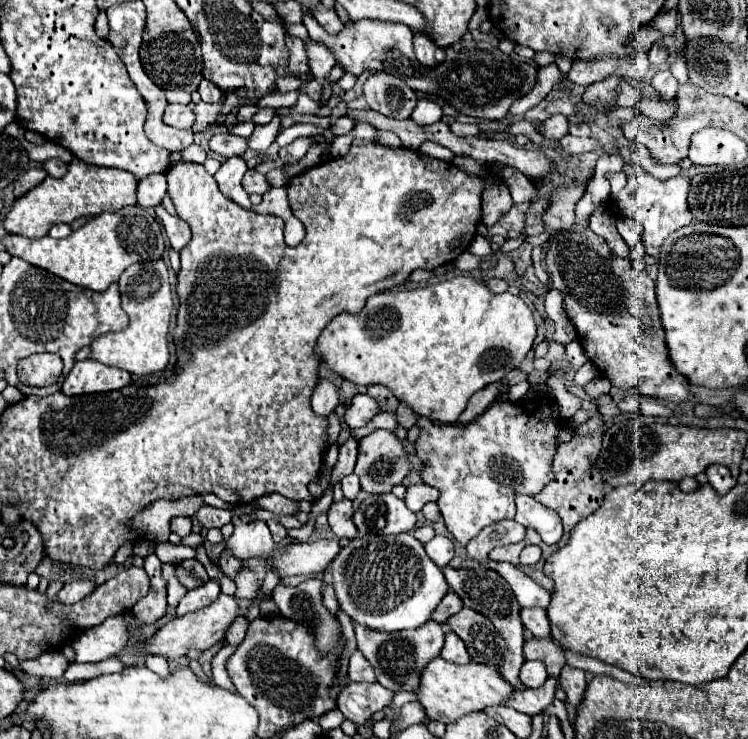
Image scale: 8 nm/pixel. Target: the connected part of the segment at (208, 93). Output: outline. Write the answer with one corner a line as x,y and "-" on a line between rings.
206,79
200,83
198,93
202,95
202,101
206,101
206,103
214,103
214,101
220,101
224,97
224,91
218,85
214,85
212,81
206,81

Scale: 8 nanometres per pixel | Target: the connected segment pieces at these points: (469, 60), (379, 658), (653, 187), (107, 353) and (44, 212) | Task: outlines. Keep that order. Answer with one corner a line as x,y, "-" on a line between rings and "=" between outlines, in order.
304,11
304,25
308,29
310,39
316,43
326,45
336,61
342,65
344,71
352,75
360,75
364,71
388,71
394,69
410,89
424,93
430,99
442,99
458,113
480,117
480,119
502,119
506,117
510,105
528,95
536,83
538,67
526,61
512,59
512,55
502,53
488,41
456,41
454,45
446,47
444,63
436,67
426,67
418,63
412,47
412,29
406,25
396,23
382,23
382,21
368,21
362,19
358,23
346,23
342,35
326,35
326,31
316,23
312,15
=
426,621
418,629
410,631
398,631
398,633
382,633
382,631
370,631
358,623
354,623
354,633
358,641
358,649
364,653
364,657
370,661
370,665
376,671
376,679
380,685
386,685
390,691
416,691
418,687
418,671
426,667
426,663
440,655
444,647
444,629
436,621
=
626,165
624,171
628,175
628,185
620,191
614,205
610,205
610,207
614,213
632,217
642,223
646,247
660,247
670,233
692,223
692,213
686,203
686,195
690,189
688,177
672,177
666,181
660,181
660,179
650,177
640,165
=
164,261
136,263
120,275
122,307
130,317
130,325
118,333
106,333
92,343
92,359
120,367
132,375
148,375
162,371
168,365
168,325
172,315
172,291
=
72,159
64,177
46,177
38,187
28,191
26,197
16,199
12,211
4,219
4,227
8,233
14,235
24,235
32,239
44,237
56,223
72,223
80,217
92,217
104,211
114,213
126,205
136,205
136,189
138,179
128,171
86,165
80,159

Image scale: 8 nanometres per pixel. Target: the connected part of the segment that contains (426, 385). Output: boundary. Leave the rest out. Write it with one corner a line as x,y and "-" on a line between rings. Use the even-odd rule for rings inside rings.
454,277
454,279
440,281
436,285
428,285
428,287
420,287
420,289
412,289
412,291
384,291
384,293
372,295
360,313
342,313
342,315
338,315
338,319
332,319
332,323
328,323
326,329
322,331
316,351
318,351
320,359
332,371
342,375
344,379
350,379
356,385
374,385
374,383
386,385
386,387
390,387
390,391
394,391
394,395
400,401
406,401
416,415
422,415
422,417
428,417
428,419
440,421
440,423
456,423
458,415
466,409
466,403
472,393
480,391
482,387
486,387
494,381
500,381
508,371
520,367
526,353
532,349
534,337
536,337
536,323
532,319
532,311
520,297
514,297
512,293
496,295
486,287
484,281
478,281
474,277

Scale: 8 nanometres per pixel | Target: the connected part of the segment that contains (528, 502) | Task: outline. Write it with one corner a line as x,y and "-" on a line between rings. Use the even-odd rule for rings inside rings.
516,495
514,519
525,527
536,529
546,545
556,545
562,537
562,521
556,511
536,503
530,495

